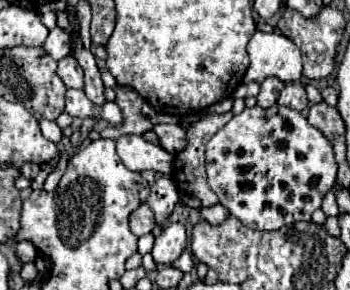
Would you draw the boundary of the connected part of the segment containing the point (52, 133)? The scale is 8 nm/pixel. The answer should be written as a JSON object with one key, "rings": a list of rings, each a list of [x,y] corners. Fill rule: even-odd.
{"rings":[[[41,119],[39,123],[41,123],[41,131],[43,131],[43,135],[45,135],[49,141],[53,141],[53,143],[59,143],[59,141],[61,141],[63,133],[61,133],[61,129],[59,129],[59,125],[57,125],[55,121]]]}

